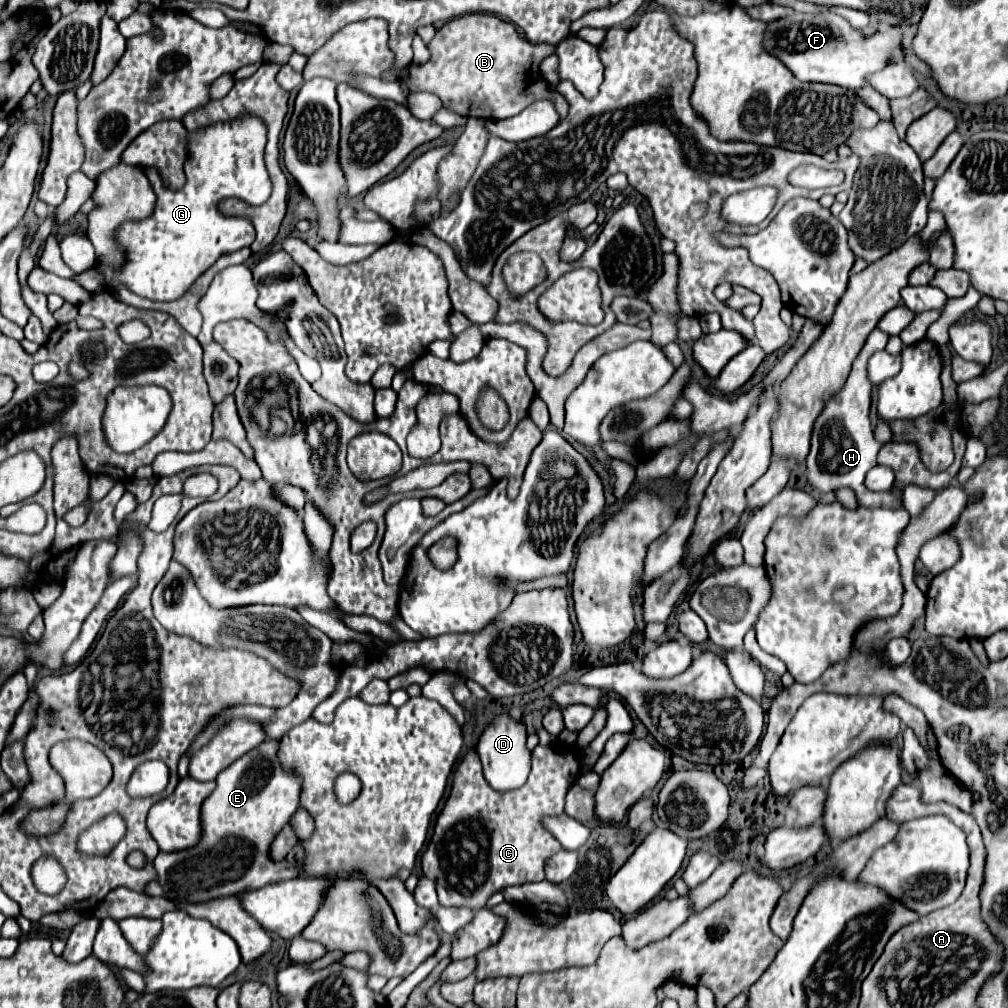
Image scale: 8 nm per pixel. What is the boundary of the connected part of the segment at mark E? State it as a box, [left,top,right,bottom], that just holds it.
[153,740,301,908]

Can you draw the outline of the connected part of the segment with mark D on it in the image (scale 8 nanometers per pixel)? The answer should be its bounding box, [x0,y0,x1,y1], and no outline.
[477,714,531,790]

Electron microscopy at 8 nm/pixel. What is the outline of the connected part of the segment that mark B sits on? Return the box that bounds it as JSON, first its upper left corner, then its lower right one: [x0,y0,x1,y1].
[401,14,569,120]

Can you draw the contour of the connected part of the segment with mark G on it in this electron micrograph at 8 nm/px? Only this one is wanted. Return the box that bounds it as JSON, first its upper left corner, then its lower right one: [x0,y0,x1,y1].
[97,116,271,302]

